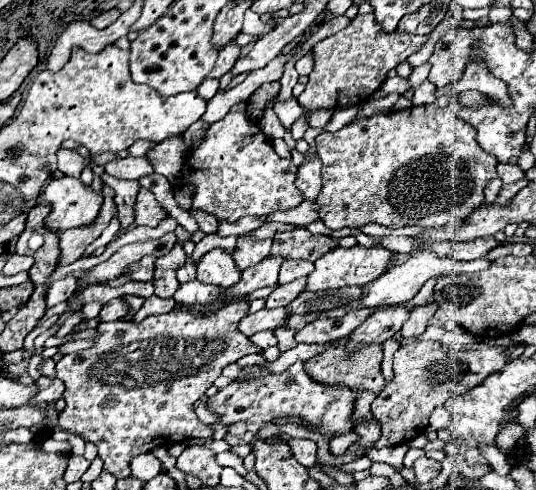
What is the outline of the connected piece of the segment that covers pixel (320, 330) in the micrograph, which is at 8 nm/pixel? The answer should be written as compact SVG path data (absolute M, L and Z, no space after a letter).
M357 309L355 315L343 315L339 319L317 319L307 323L297 335L297 343L329 343L339 337L347 337L371 315L369 309Z

